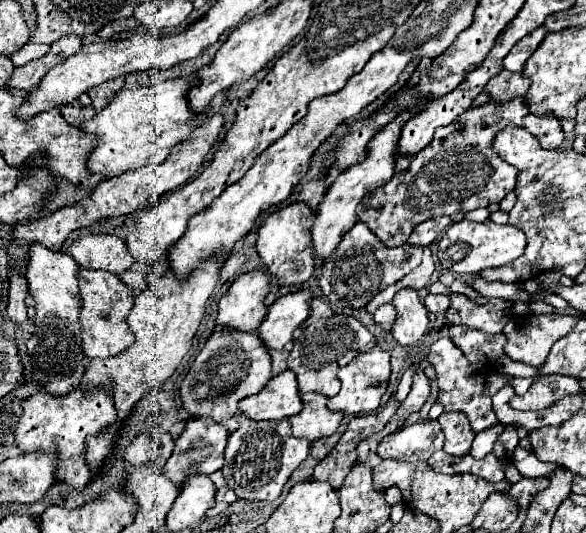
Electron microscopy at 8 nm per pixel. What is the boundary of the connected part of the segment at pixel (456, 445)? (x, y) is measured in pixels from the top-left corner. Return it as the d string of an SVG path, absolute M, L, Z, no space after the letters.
M445 411L439 419L441 429L445 433L445 447L449 455L467 455L473 441L473 429L469 425L469 419L461 411Z

